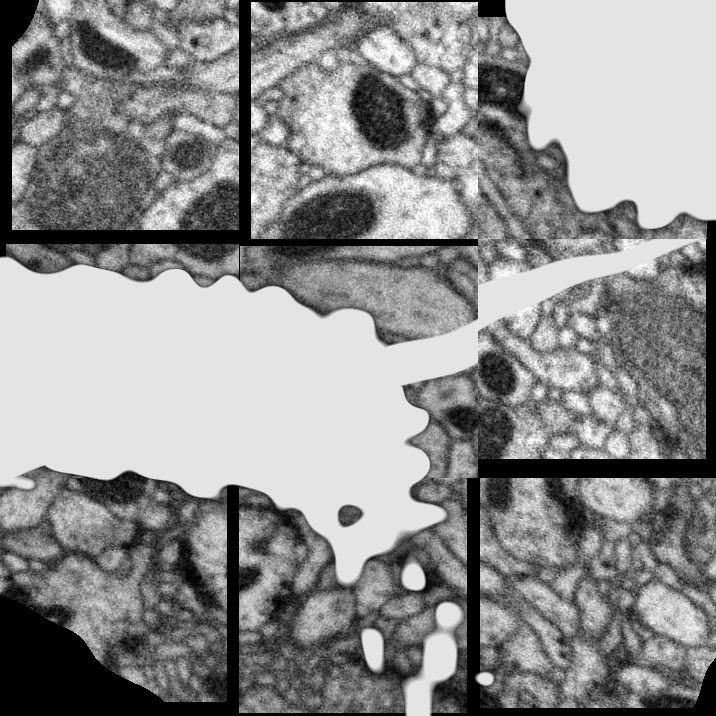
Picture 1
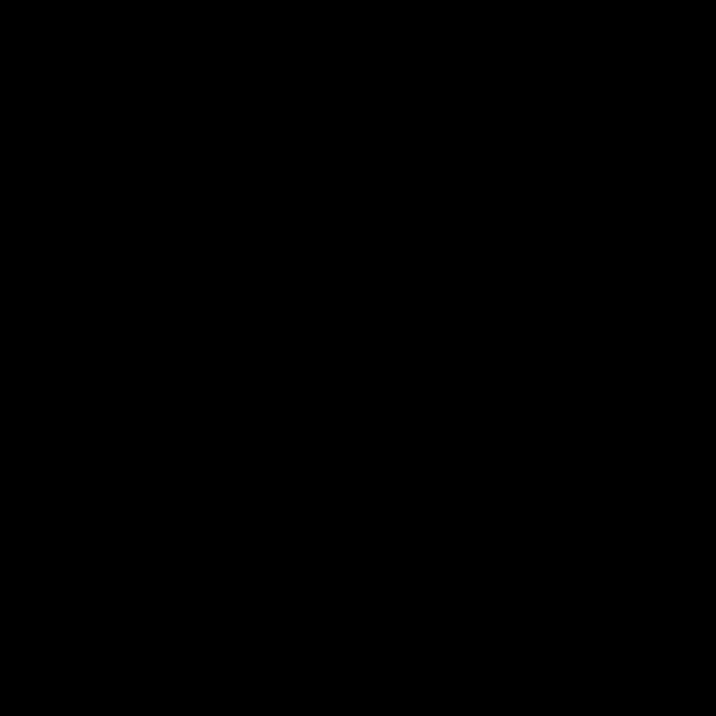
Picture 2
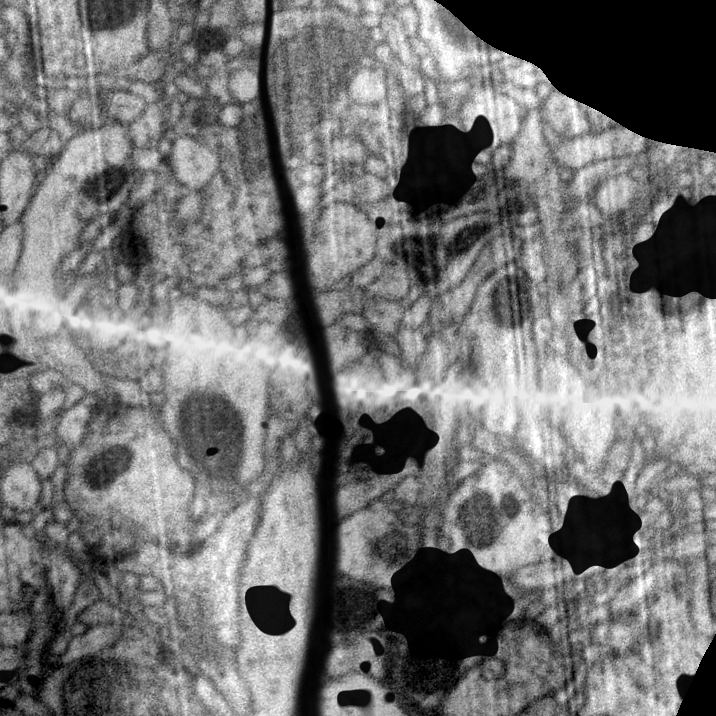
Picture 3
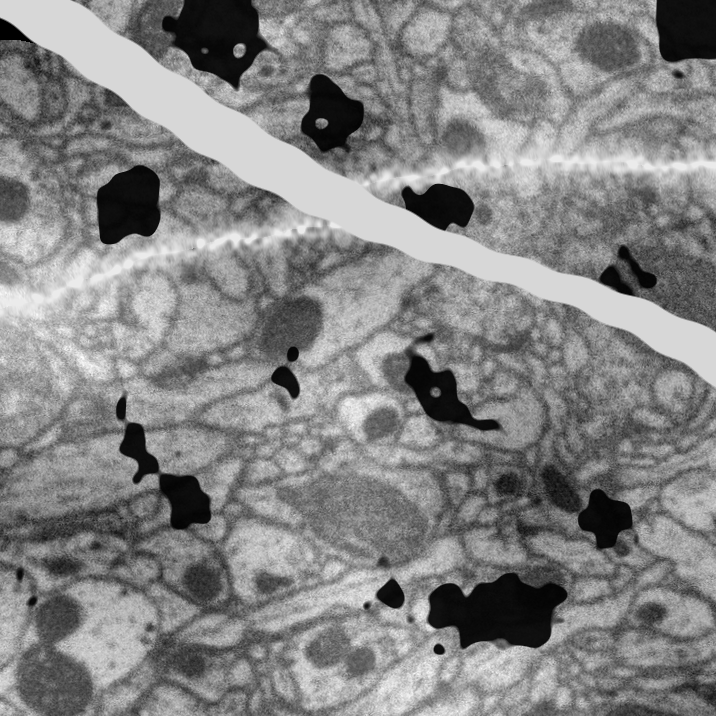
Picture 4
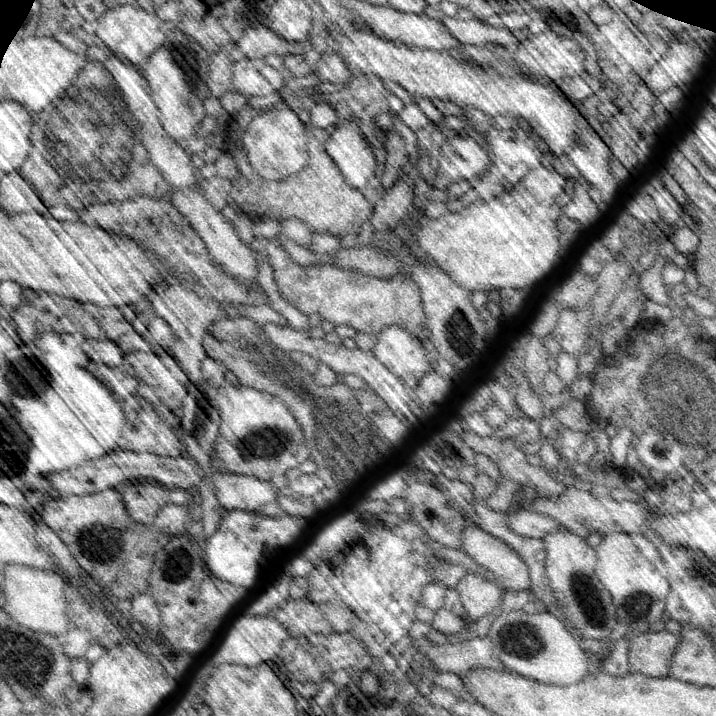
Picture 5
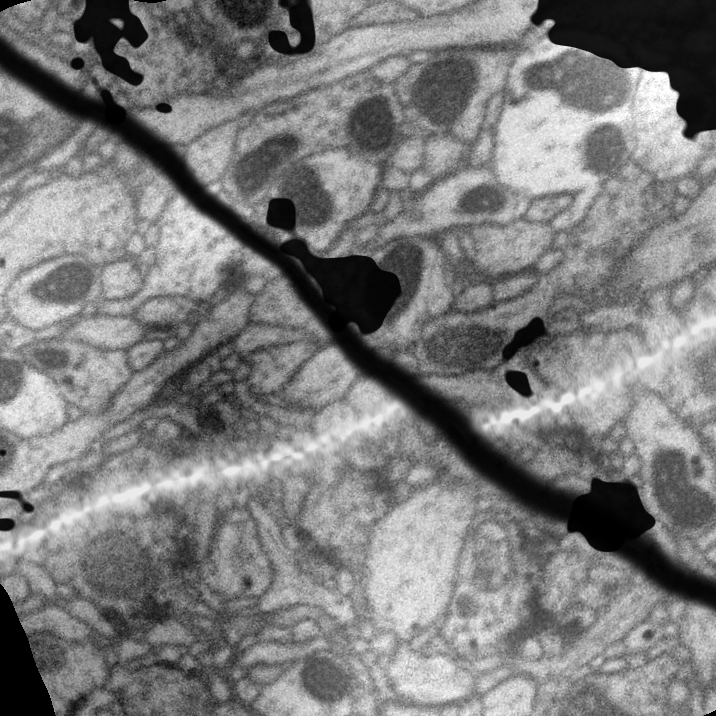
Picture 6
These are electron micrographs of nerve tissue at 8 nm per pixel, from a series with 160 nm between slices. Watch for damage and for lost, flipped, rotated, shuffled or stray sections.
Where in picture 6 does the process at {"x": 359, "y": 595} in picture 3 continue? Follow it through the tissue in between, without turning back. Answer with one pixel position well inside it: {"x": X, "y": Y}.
{"x": 515, "y": 247}

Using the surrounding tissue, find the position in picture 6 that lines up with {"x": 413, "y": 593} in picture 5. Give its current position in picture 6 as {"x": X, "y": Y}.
{"x": 162, "y": 234}

